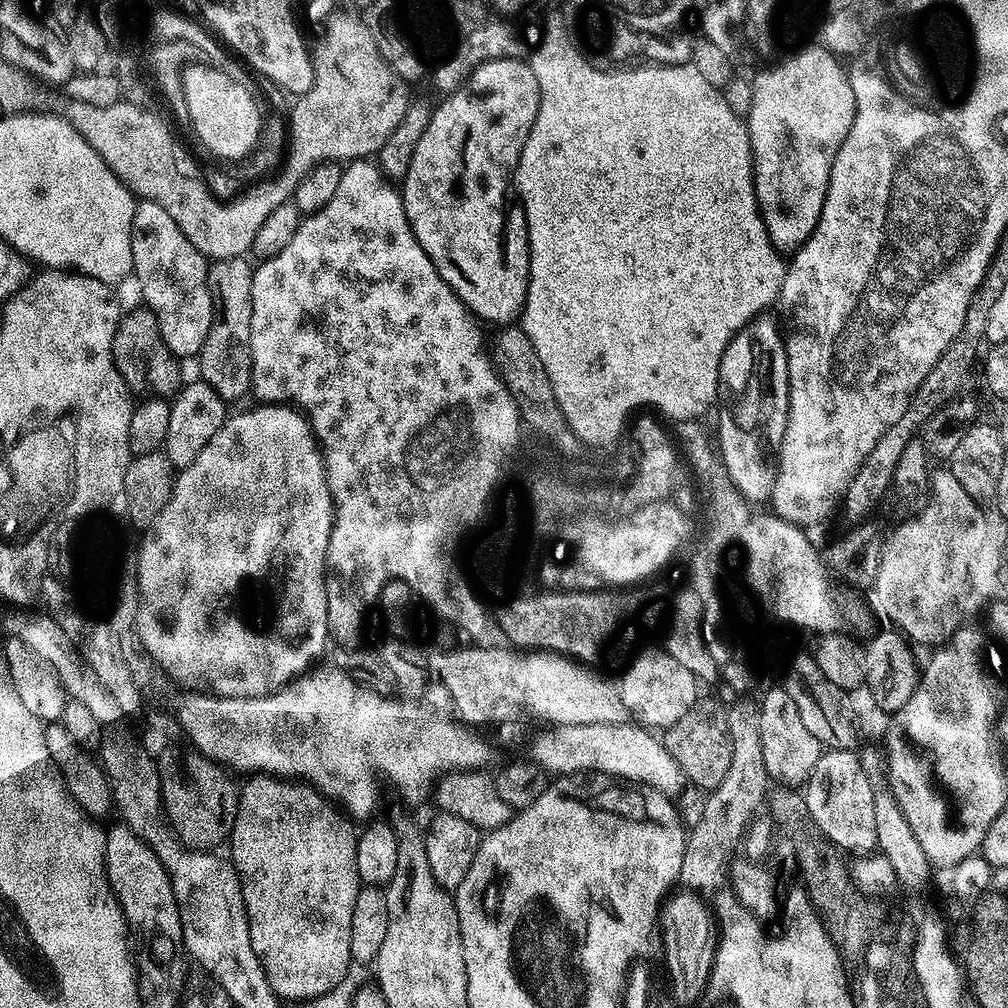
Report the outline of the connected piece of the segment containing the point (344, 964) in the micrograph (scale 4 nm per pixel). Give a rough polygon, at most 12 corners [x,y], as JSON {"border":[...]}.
{"border":[[252,774],[230,859],[281,1001],[341,987],[353,821]]}

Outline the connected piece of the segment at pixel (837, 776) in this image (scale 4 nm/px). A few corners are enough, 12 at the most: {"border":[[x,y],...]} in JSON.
{"border":[[853,749],[821,753],[804,786],[837,849],[875,849],[874,786]]}

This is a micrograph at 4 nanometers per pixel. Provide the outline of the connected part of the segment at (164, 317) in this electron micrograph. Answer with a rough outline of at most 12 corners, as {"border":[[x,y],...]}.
{"border":[[162,206],[134,210],[134,280],[177,358],[212,325],[209,261]]}

